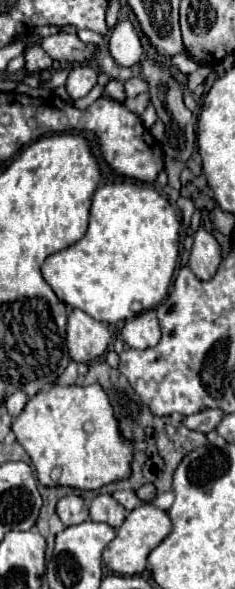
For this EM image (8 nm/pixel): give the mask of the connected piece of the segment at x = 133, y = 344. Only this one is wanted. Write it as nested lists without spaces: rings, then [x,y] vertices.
[[[147,310],[135,316],[133,320],[125,322],[125,326],[121,328],[121,338],[125,340],[129,348],[137,348],[137,350],[155,346],[161,338],[161,328],[159,328],[159,320],[155,312]]]

